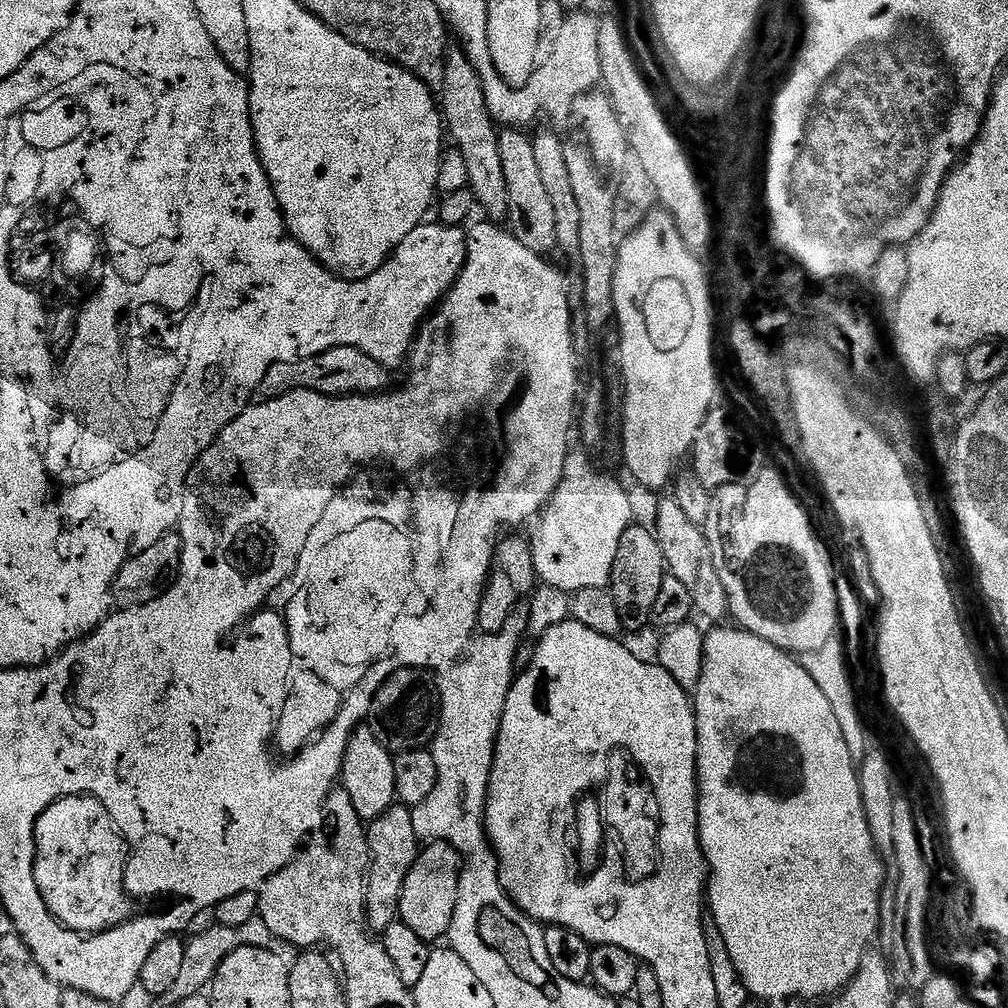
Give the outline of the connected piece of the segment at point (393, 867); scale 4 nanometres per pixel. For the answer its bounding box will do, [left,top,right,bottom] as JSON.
[364,802,422,934]

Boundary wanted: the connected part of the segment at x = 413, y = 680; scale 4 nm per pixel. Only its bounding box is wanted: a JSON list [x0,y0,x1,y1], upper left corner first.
[366,669,440,754]

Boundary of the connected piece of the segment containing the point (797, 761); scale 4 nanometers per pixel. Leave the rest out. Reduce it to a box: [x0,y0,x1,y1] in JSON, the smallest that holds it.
[694,626,886,1001]

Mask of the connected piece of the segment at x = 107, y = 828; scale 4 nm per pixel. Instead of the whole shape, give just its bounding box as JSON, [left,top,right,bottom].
[33,794,134,933]

